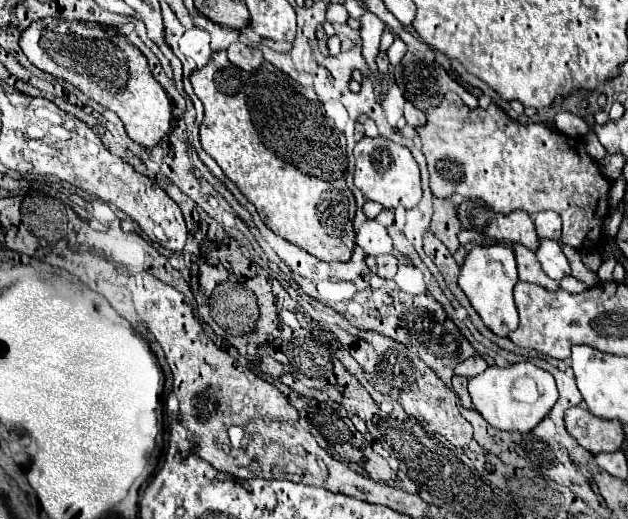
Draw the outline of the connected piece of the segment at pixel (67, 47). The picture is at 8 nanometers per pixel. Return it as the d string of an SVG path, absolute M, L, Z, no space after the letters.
M46 17L22 31L20 47L40 71L74 85L102 107L114 111L124 123L128 137L138 145L156 147L172 131L172 101L152 77L146 57L114 27Z

